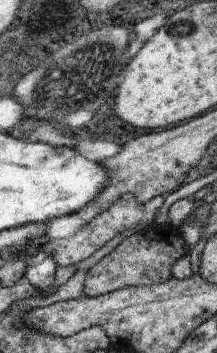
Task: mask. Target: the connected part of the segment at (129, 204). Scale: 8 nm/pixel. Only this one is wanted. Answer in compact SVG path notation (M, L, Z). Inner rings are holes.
M127 193L121 196L121 198L116 198L109 210L95 216L83 230L75 232L73 236L50 239L45 246L43 246L42 253L51 256L51 258L55 260L56 266L71 266L71 264L77 264L81 262L81 260L92 256L93 252L99 250L103 245L107 244L111 238L117 236L117 234L121 234L121 232L125 232L125 230L131 230L131 228L137 228L137 226L151 226L151 222L155 220L155 214L157 214L157 210L163 206L163 202L165 202L163 196L155 196L155 198L149 200L147 204L139 204L139 202L135 200L133 193Z

